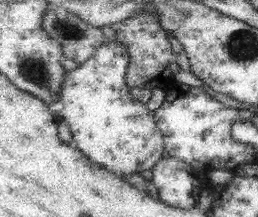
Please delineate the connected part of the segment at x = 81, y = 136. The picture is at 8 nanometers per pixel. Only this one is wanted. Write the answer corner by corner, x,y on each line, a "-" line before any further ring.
111,42
102,46
96,55
79,65
76,69
66,71
66,78
61,91
61,101
64,105
59,118
65,121
73,135
77,149
85,153
94,163
109,169
118,177
128,177
134,173
140,174
153,167
164,157
165,138
158,127
155,114
150,111
146,102
133,96
126,73
130,69
130,54
126,46

